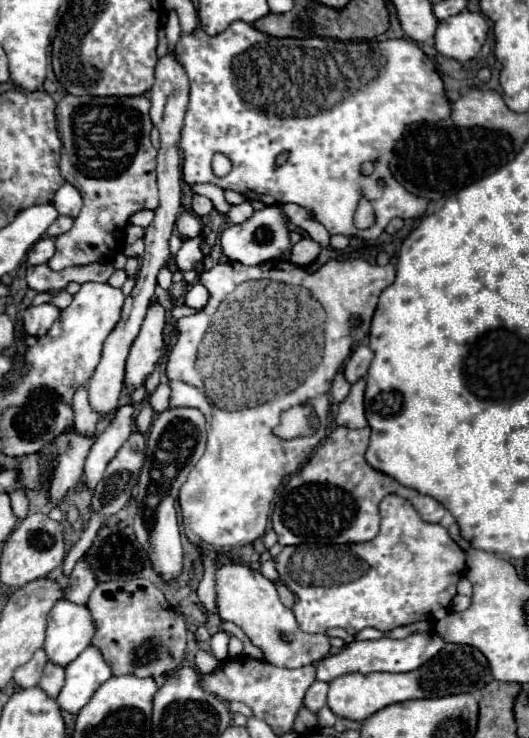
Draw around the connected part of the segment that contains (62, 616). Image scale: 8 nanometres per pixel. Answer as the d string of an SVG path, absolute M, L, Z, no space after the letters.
M59 600L47 616L45 654L49 662L67 666L83 648L91 644L95 624L87 606L77 606L67 600Z

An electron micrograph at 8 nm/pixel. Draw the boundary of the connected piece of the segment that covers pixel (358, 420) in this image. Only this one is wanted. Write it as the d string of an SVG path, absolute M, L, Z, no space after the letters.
M357 380L347 398L339 404L339 412L337 412L337 426L345 426L345 428L365 428L367 420L365 420L365 412L363 412L363 392L365 392L365 380Z

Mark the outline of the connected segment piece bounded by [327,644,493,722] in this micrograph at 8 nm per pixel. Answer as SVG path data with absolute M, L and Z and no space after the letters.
M445 644L443 650L433 656L427 664L423 664L417 670L405 672L405 674L383 674L383 672L371 672L371 674L343 674L329 682L329 694L327 694L327 706L335 716L363 722L377 710L405 700L415 698L441 698L451 694L465 694L465 692L479 692L483 686L487 686L493 680L491 668L487 658L473 646L461 646L461 644Z

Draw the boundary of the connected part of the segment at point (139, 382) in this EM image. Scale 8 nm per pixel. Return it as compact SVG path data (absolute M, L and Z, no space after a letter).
M153 304L147 310L145 322L141 326L139 336L135 338L125 368L125 388L133 392L141 388L149 374L155 370L157 360L163 354L163 326L165 326L165 310L161 304Z

